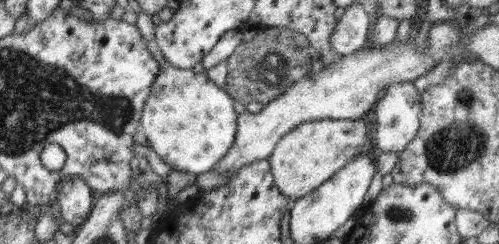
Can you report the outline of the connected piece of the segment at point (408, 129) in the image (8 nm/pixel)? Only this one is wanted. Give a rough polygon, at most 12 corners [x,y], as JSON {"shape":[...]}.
{"shape":[[414,81],[391,83],[374,105],[377,148],[399,154],[419,132]]}

